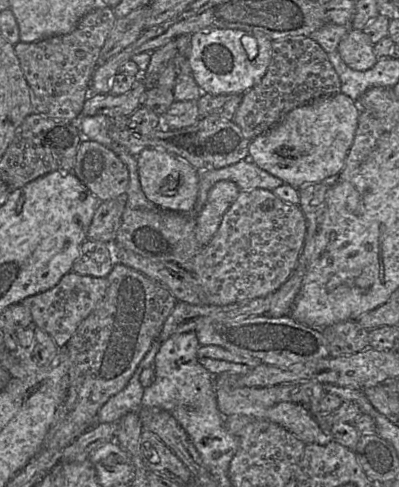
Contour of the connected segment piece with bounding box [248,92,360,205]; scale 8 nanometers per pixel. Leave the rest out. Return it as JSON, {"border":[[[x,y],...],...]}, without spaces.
{"border":[[[339,92],[313,100],[290,111],[277,125],[251,140],[248,158],[259,168],[281,179],[283,185],[272,192],[286,203],[299,205],[299,190],[305,185],[327,182],[337,178],[353,143],[360,108],[356,101]]]}

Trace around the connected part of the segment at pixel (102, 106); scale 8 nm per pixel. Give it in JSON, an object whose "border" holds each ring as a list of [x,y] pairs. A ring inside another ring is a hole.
{"border":[[[138,79],[134,87],[121,95],[103,94],[87,98],[84,102],[82,115],[107,117],[130,116],[142,106],[144,93],[148,89],[145,82]]]}

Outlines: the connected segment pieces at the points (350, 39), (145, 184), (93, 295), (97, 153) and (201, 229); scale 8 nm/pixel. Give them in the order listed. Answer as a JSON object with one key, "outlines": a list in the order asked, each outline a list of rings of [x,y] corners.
{"outlines":[[[[349,28],[339,42],[338,51],[345,64],[356,71],[366,71],[378,61],[374,44],[363,30]]],[[[146,148],[137,156],[141,188],[158,208],[174,212],[192,212],[199,191],[199,171],[188,162],[164,150]]],[[[71,270],[53,288],[28,296],[20,303],[29,309],[33,319],[33,327],[38,327],[48,333],[60,348],[66,345],[79,324],[102,301],[107,290],[107,285],[107,279],[104,277],[80,275]]],[[[85,138],[78,146],[72,172],[100,202],[124,196],[129,184],[128,168],[115,152]]],[[[228,180],[217,182],[209,191],[207,202],[196,216],[196,239],[201,246],[207,245],[218,231],[225,212],[240,193],[238,186]]]]}

